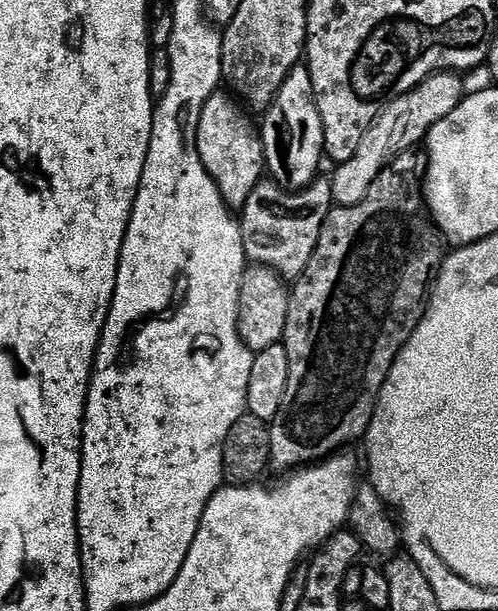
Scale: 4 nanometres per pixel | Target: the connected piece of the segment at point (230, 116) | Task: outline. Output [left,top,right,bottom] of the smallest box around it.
[197,94,267,210]

